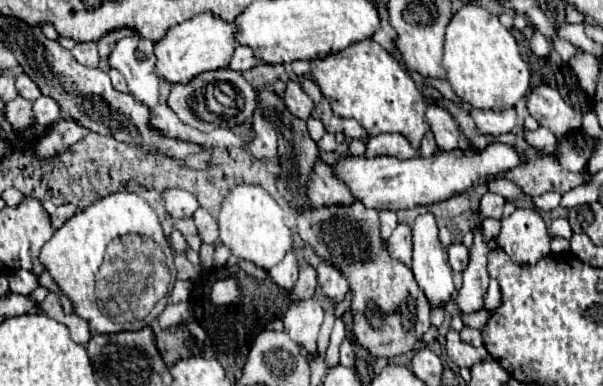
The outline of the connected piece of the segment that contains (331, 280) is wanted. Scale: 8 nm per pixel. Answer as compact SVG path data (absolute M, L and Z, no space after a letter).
M319 261L317 265L317 279L321 291L335 301L343 301L345 293L349 291L349 283L345 275L341 275L341 269L333 267L329 261Z

